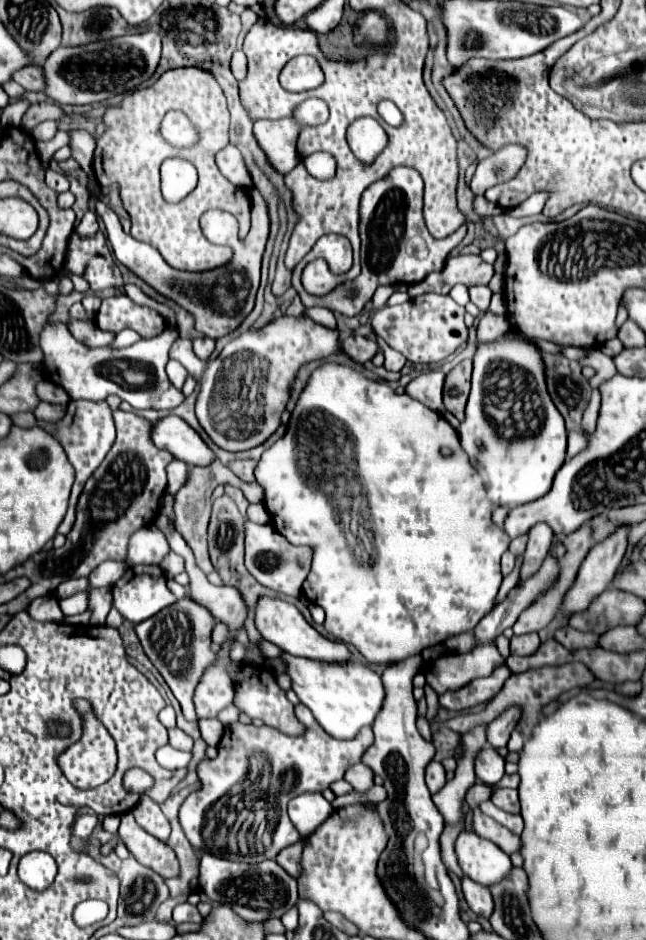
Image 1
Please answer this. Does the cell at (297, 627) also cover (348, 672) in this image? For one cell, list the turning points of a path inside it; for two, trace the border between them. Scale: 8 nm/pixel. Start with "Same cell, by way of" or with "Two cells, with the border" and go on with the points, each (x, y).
Two cells, with the border (284, 652), (295, 657), (304, 657), (305, 659), (314, 659), (320, 662), (332, 664), (350, 663), (352, 660), (356, 658)

